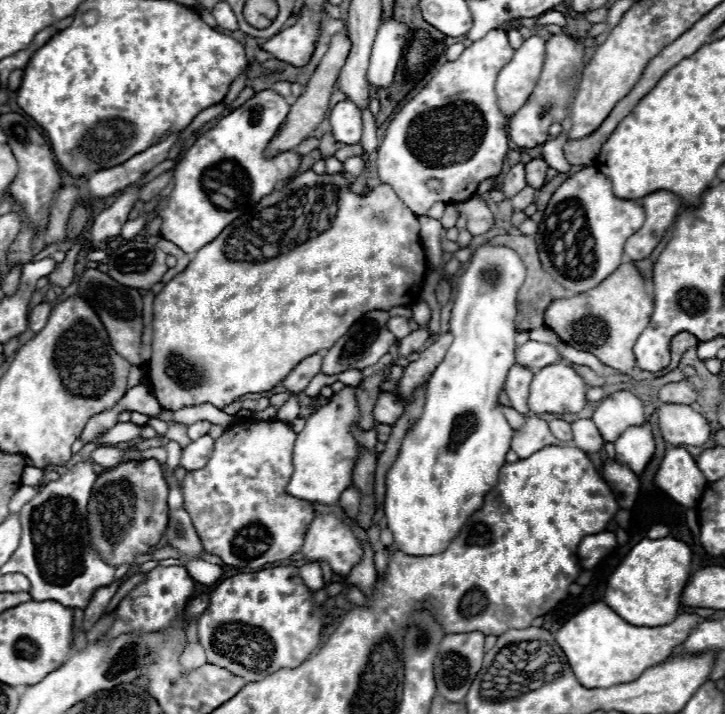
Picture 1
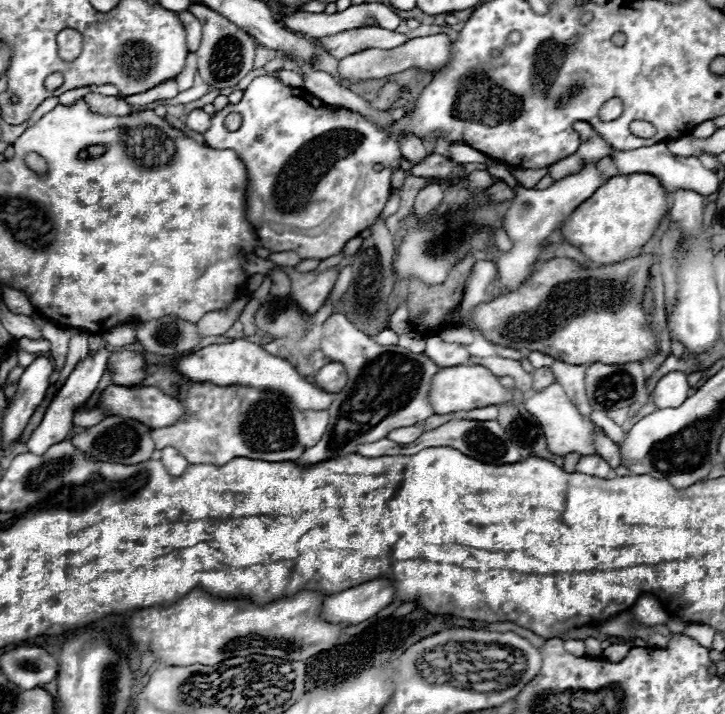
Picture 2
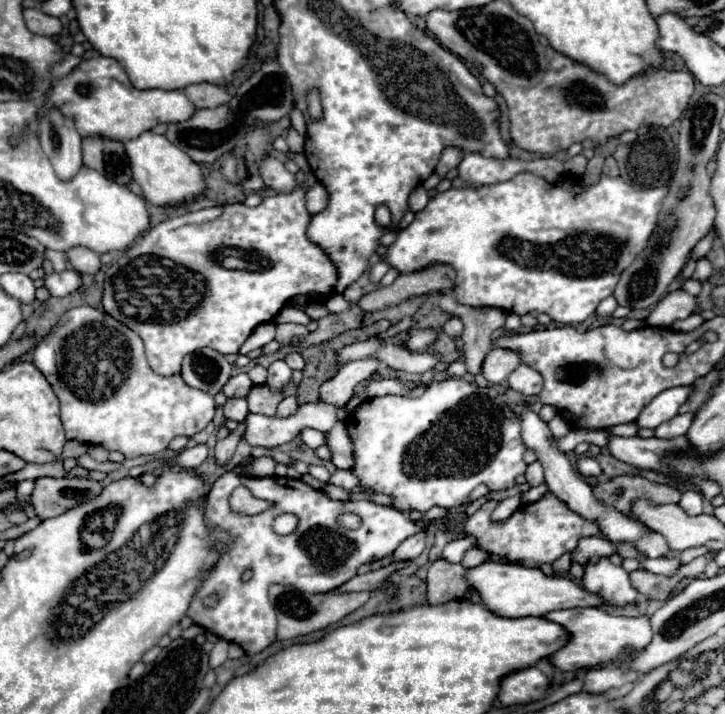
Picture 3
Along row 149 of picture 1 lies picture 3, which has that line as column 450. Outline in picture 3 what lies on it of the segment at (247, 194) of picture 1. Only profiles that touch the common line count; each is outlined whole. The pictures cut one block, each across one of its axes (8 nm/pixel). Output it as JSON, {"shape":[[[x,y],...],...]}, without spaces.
{"shape":[[[520,172],[518,176],[514,176],[508,182],[490,184],[490,186],[484,186],[484,188],[478,188],[478,190],[470,190],[470,188],[454,190],[454,188],[450,188],[448,192],[442,192],[434,200],[430,200],[426,204],[426,208],[416,214],[414,222],[408,228],[398,232],[396,240],[386,248],[386,254],[382,256],[382,260],[388,266],[396,268],[400,274],[420,272],[420,270],[426,270],[426,268],[430,268],[434,264],[450,264],[456,270],[454,296],[456,296],[456,300],[460,304],[476,306],[476,308],[496,306],[496,308],[502,308],[506,312],[516,312],[516,314],[528,314],[528,312],[538,312],[540,314],[540,312],[546,312],[554,322],[558,322],[558,324],[572,324],[574,326],[574,324],[584,322],[590,314],[594,314],[596,306],[614,292],[614,288],[618,284],[618,278],[620,278],[620,272],[624,268],[628,268],[628,264],[632,264],[636,254],[640,252],[640,242],[646,244],[648,236],[654,232],[656,216],[658,216],[658,210],[660,210],[660,202],[666,196],[666,192],[668,192],[668,188],[660,188],[660,190],[634,190],[622,178],[608,178],[608,176],[602,176],[600,182],[590,186],[590,188],[582,188],[578,178],[574,178],[574,176],[564,176],[560,182],[550,184],[544,178],[538,178],[538,176],[530,174],[530,172]]]}

